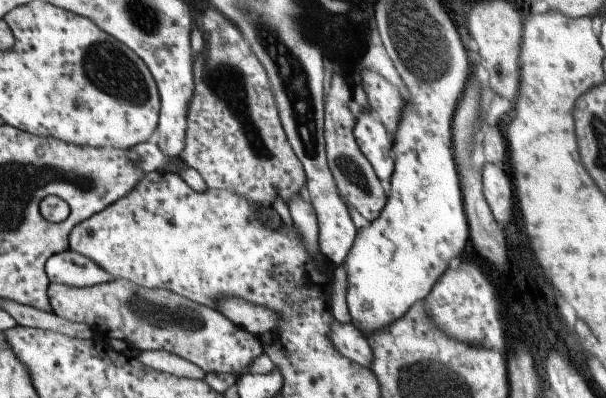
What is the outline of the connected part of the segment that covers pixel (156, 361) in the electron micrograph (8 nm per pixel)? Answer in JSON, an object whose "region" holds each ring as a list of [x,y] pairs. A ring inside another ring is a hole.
{"region":[[[163,349],[141,351],[136,358],[140,359],[148,367],[177,377],[201,380],[206,374],[200,367],[184,357]]]}

